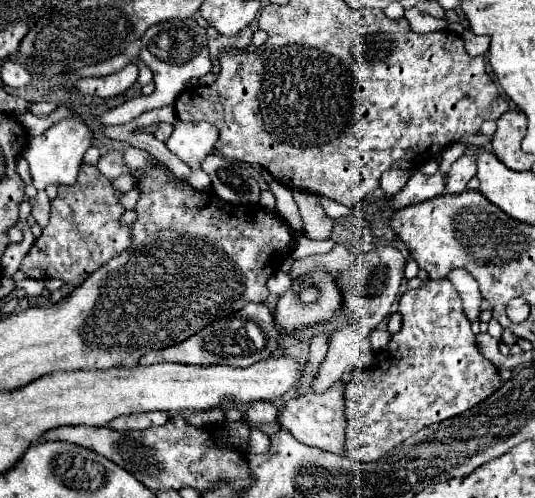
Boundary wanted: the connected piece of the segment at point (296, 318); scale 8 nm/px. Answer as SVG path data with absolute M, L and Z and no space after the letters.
M318 269L310 275L302 275L292 281L292 287L276 303L274 323L276 323L276 329L280 331L280 335L292 335L296 329L332 321L340 309L342 309L342 293L336 283L336 273Z

